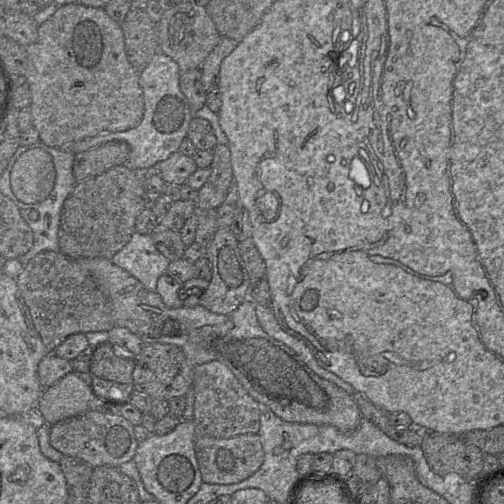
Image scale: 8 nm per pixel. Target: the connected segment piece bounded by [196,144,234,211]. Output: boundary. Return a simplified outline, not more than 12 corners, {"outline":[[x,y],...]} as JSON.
{"outline":[[228,145],[214,149],[197,211],[217,209],[234,184]]}

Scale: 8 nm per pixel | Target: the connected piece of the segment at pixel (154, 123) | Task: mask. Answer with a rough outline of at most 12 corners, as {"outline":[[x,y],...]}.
{"outline":[[157,51],[139,71],[144,99],[134,128],[70,143],[80,153],[110,141],[130,147],[132,169],[178,151],[193,118],[180,69]]}

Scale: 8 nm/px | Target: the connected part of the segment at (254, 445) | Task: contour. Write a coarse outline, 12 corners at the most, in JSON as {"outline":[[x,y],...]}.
{"outline":[[196,434],[202,482],[237,484],[264,461],[258,434]]}

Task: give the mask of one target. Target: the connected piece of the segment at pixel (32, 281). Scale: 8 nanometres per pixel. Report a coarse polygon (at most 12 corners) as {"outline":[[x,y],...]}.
{"outline":[[61,252],[16,278],[48,353],[110,331],[108,298]]}

